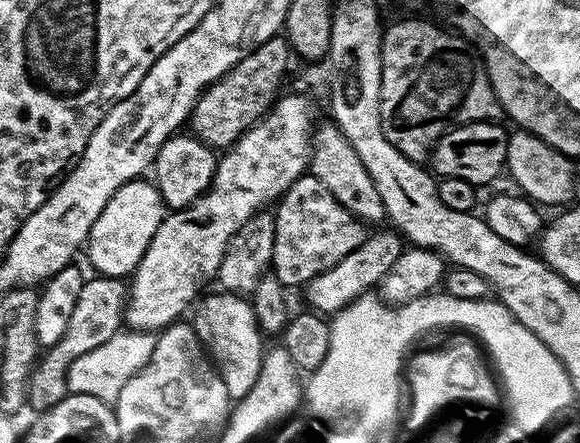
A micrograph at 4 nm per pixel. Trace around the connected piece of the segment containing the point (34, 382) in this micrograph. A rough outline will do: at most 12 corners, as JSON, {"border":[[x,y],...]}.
{"border":[[84,280],[69,327],[46,346],[27,381],[30,408],[68,396],[73,359],[113,339],[128,286]]}

